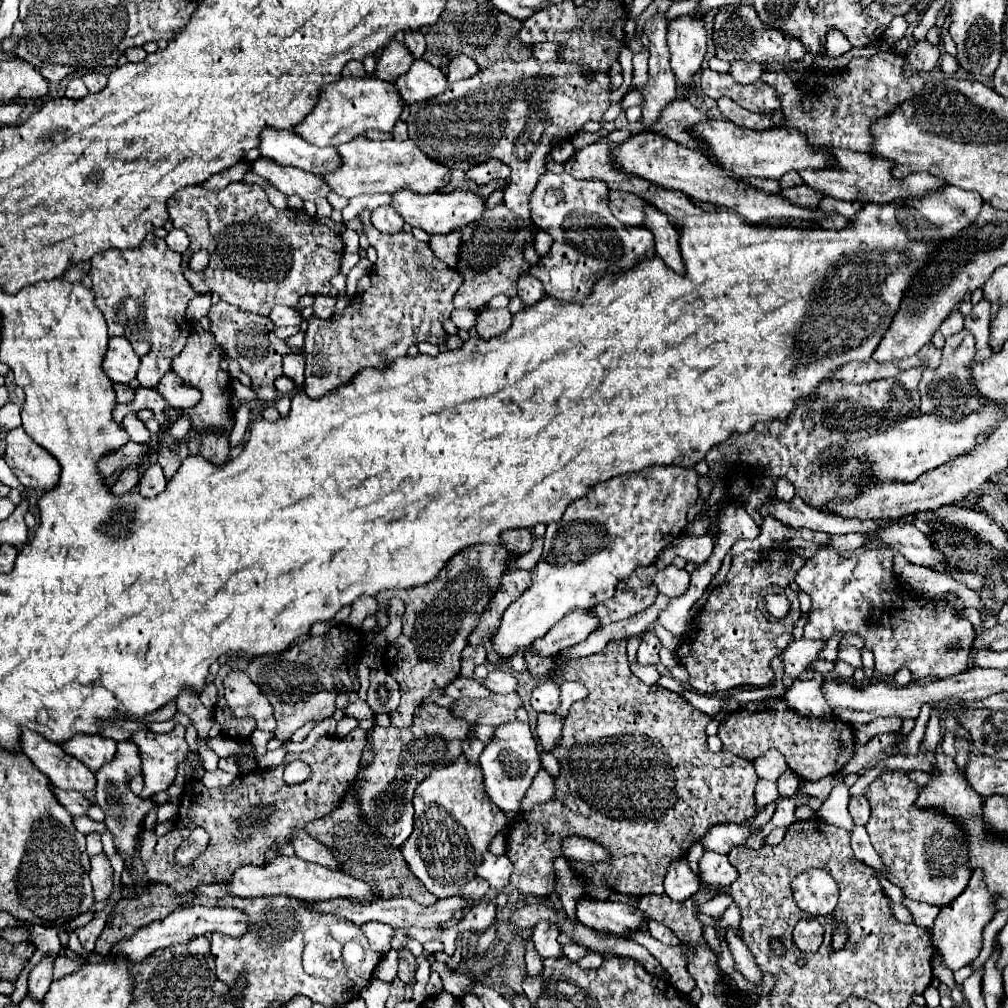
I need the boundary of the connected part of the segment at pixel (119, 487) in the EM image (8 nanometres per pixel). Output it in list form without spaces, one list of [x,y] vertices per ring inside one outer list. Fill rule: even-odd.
[[[127,470],[127,472],[123,472],[117,478],[117,482],[113,484],[113,496],[123,496],[125,492],[131,492],[133,486],[137,486],[139,476],[141,476],[139,470]]]

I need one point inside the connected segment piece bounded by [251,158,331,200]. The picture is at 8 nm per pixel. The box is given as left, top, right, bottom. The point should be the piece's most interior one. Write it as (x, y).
(289, 180)

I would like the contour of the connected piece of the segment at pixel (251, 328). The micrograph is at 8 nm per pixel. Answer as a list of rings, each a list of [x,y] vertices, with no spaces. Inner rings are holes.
[[[217,302],[209,310],[209,320],[211,320],[211,334],[215,340],[227,350],[231,358],[235,358],[245,374],[251,376],[251,390],[257,394],[261,402],[275,402],[279,398],[279,392],[275,388],[275,380],[281,376],[281,366],[283,366],[283,356],[289,354],[289,348],[285,340],[277,338],[273,334],[273,322],[265,316],[253,314],[253,312],[243,312],[237,306],[231,306],[227,302]]]

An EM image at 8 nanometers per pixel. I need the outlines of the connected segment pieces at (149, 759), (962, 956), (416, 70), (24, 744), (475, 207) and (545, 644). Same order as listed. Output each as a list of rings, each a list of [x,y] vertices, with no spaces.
[[[175,726],[167,734],[133,732],[129,740],[133,740],[139,748],[141,772],[145,780],[141,798],[151,798],[157,792],[167,790],[175,780],[177,766],[189,754],[185,726]]]
[[[975,870],[965,892],[957,900],[953,900],[953,904],[941,908],[941,912],[935,920],[933,940],[935,940],[937,952],[947,968],[959,970],[963,966],[969,966],[979,956],[979,952],[983,948],[983,930],[997,912],[993,904],[995,904],[995,896],[989,892],[989,888],[985,888],[983,872]]]
[[[415,60],[409,72],[397,78],[397,84],[399,84],[399,94],[407,104],[429,100],[445,92],[445,88],[449,88],[441,68],[435,68],[425,60]]]
[[[21,728],[21,752],[57,786],[63,790],[91,792],[95,790],[95,774],[77,758],[65,754],[57,744],[41,738],[29,728]]]
[[[455,190],[455,192],[435,192],[429,196],[417,196],[415,192],[395,192],[391,198],[391,206],[395,212],[411,226],[411,228],[421,228],[427,234],[449,234],[455,232],[457,228],[475,222],[481,218],[485,210],[485,200],[471,190]]]
[[[591,610],[569,612],[569,616],[563,616],[549,634],[535,640],[535,644],[531,648],[543,656],[551,656],[573,644],[579,644],[589,634],[593,634],[599,626],[601,624],[599,624],[597,616],[591,614]]]

